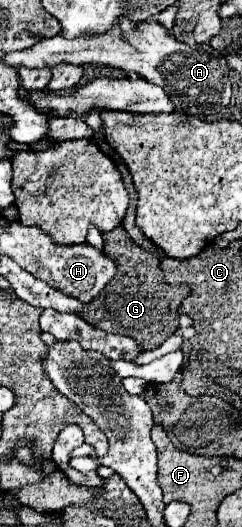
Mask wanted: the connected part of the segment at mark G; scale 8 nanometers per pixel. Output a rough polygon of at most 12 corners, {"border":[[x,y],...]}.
{"border":[[123,226],[105,234],[115,278],[77,316],[165,342],[189,286],[167,286],[159,258]]}

